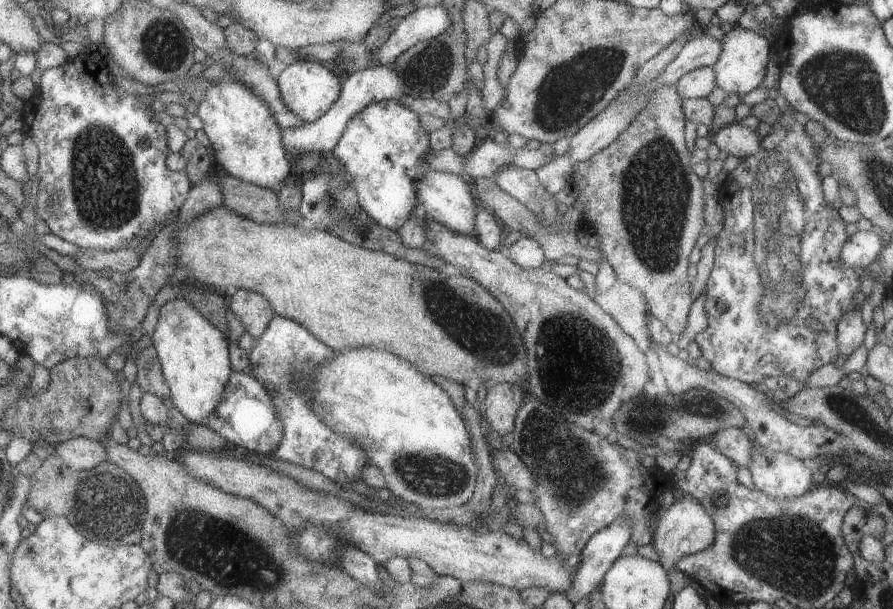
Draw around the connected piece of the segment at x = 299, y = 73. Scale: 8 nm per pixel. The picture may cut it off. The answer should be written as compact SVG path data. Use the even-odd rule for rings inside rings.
M307 59L281 65L278 69L276 83L281 100L286 104L286 107L307 123L317 120L325 114L329 107L333 106L342 87L342 79L337 74L329 71L320 62Z

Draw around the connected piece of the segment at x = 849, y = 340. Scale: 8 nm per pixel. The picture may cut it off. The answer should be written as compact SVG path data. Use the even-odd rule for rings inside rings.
M858 309L841 313L836 322L836 341L843 358L862 344L865 325Z

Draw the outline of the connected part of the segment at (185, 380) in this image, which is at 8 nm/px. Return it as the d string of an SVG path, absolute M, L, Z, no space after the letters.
M173 299L158 309L156 327L150 340L159 357L172 406L190 423L205 425L207 417L221 402L223 389L232 373L225 336L189 303Z

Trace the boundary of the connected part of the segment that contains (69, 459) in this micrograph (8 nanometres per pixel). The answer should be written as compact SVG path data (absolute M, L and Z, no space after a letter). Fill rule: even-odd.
M75 437L54 446L57 456L76 471L90 469L107 462L104 446L99 441Z

